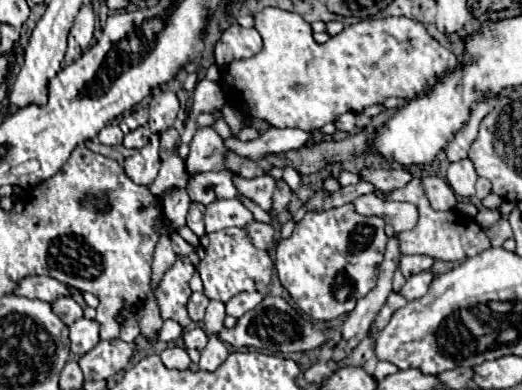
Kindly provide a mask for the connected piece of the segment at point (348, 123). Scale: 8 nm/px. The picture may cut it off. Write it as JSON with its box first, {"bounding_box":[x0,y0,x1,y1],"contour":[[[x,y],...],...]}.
{"bounding_box":[335,112,355,132],"contour":[[[347,112],[347,114],[339,116],[339,118],[335,120],[335,126],[337,126],[337,130],[343,130],[343,132],[353,132],[353,130],[355,130],[355,114]]]}

